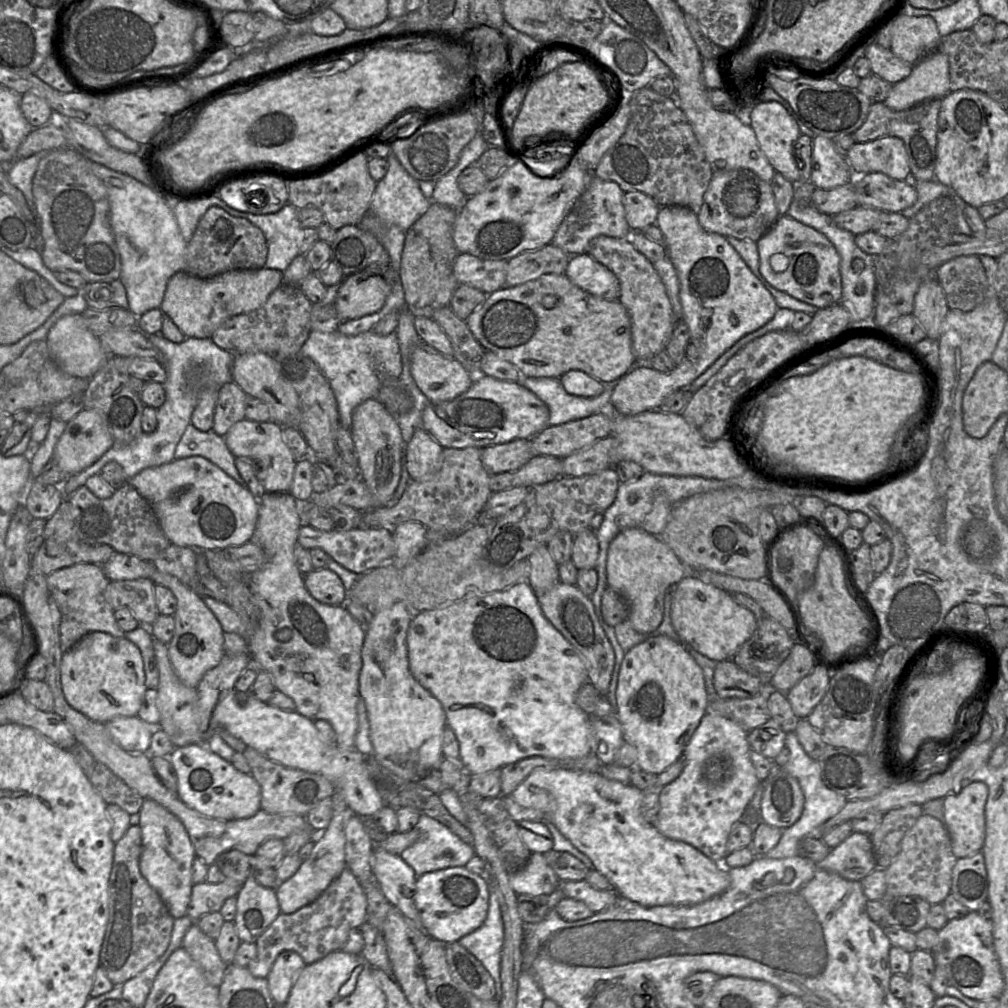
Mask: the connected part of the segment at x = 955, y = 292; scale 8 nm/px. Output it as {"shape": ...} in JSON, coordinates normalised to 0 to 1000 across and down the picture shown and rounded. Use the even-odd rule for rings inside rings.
{"shape":[[[952,253],[938,259],[928,268],[928,276],[935,284],[943,308],[964,309],[977,299],[982,287],[977,266],[969,253]]]}

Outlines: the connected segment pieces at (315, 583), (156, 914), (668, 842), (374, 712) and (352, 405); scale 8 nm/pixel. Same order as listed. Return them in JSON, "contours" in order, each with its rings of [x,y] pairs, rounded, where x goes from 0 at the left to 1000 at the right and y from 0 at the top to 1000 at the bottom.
{"contours":[[[[324,563],[311,564],[301,571],[302,580],[316,597],[342,600],[343,586],[337,572]]],[[[138,817],[130,818],[113,840],[108,869],[108,911],[98,949],[98,959],[113,977],[123,976],[162,947],[174,914],[158,887],[140,867],[140,843]]],[[[530,763],[505,789],[521,802],[537,805],[570,841],[581,848],[587,861],[606,876],[614,890],[640,900],[660,898],[689,898],[721,883],[722,862],[699,849],[688,839],[662,831],[642,815],[636,807],[639,785],[626,778],[603,774],[593,766],[562,763]]],[[[393,597],[388,602],[371,608],[368,618],[362,625],[361,637],[358,644],[359,662],[356,670],[356,689],[360,693],[364,705],[370,751],[377,759],[387,764],[390,768],[405,775],[415,775],[422,771],[426,765],[434,764],[437,755],[440,751],[438,747],[438,732],[439,724],[442,720],[442,711],[438,697],[411,673],[406,663],[403,634],[405,622],[411,609],[412,606],[407,605],[401,597]]],[[[310,327],[299,348],[314,360],[326,378],[333,395],[337,420],[349,424],[351,407],[367,395],[374,395],[379,373],[398,377],[399,355],[393,329],[377,333],[370,328],[344,333],[335,327],[322,330]]]]}

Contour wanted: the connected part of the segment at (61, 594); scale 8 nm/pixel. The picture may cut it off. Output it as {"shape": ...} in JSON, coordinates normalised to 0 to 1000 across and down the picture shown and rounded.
{"shape":[[[77,559],[51,568],[46,575],[49,587],[61,608],[59,627],[63,648],[90,627],[105,627],[114,632],[124,631],[113,612],[113,604],[103,593],[103,585],[109,575],[105,572],[101,561]]]}

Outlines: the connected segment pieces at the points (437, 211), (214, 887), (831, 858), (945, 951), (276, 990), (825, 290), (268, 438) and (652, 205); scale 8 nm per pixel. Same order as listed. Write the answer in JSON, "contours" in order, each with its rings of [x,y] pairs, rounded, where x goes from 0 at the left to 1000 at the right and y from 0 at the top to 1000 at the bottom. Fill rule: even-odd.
{"contours":[[[[428,199],[425,208],[404,229],[396,274],[403,304],[412,314],[429,315],[434,307],[446,303],[455,284],[449,271],[449,262],[455,252],[449,239],[452,215],[453,210],[447,205]]],[[[227,871],[215,877],[206,875],[192,877],[186,908],[191,914],[195,914],[203,907],[217,905],[221,896],[227,890],[234,889],[239,881],[237,875]]],[[[845,825],[827,841],[811,860],[827,865],[841,873],[854,874],[869,861],[863,828]]],[[[962,904],[955,911],[941,913],[931,924],[930,937],[923,944],[929,957],[937,963],[940,978],[949,980],[958,989],[974,993],[993,987],[996,969],[986,941],[984,912]]],[[[281,943],[273,951],[264,973],[270,992],[282,997],[292,974],[303,958],[300,949],[292,943]]],[[[778,212],[750,242],[754,271],[769,287],[812,307],[834,300],[833,254],[816,232]]],[[[242,415],[227,426],[222,437],[233,454],[240,453],[250,458],[255,466],[255,475],[265,489],[288,487],[295,456],[282,437],[279,422],[270,418],[255,419]]],[[[635,189],[619,190],[618,203],[621,219],[627,229],[637,229],[650,222],[655,208],[648,196]]]]}

